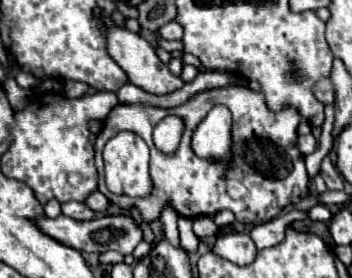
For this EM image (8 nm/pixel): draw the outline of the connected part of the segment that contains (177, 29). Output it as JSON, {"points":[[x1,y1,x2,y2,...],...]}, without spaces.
{"points":[[170,21,160,29,160,35,162,35,162,39,168,39,168,41,182,39,182,27,176,21]]}

